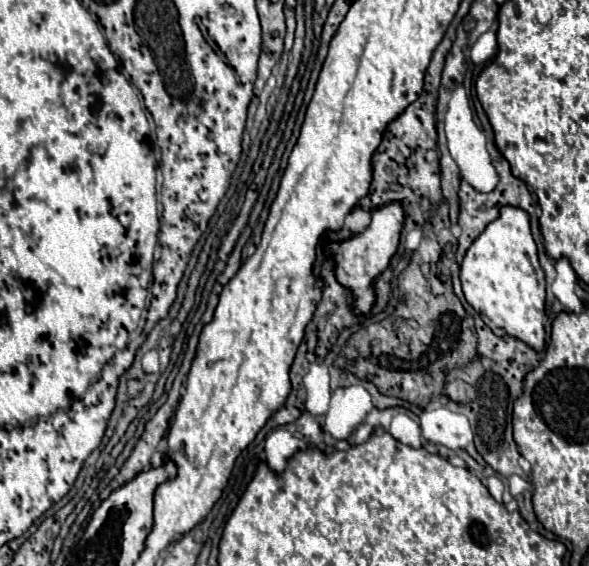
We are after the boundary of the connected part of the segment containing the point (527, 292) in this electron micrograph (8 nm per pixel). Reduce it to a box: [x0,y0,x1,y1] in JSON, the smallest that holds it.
[460,206,544,350]

